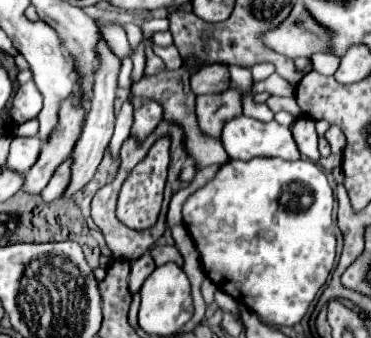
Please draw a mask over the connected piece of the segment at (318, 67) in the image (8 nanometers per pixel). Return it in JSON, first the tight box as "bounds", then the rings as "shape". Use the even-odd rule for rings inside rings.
{"bounds":[311,53,340,76],"shape":[[[315,53],[311,56],[313,70],[324,76],[333,76],[340,64],[340,58],[332,54]]]}

